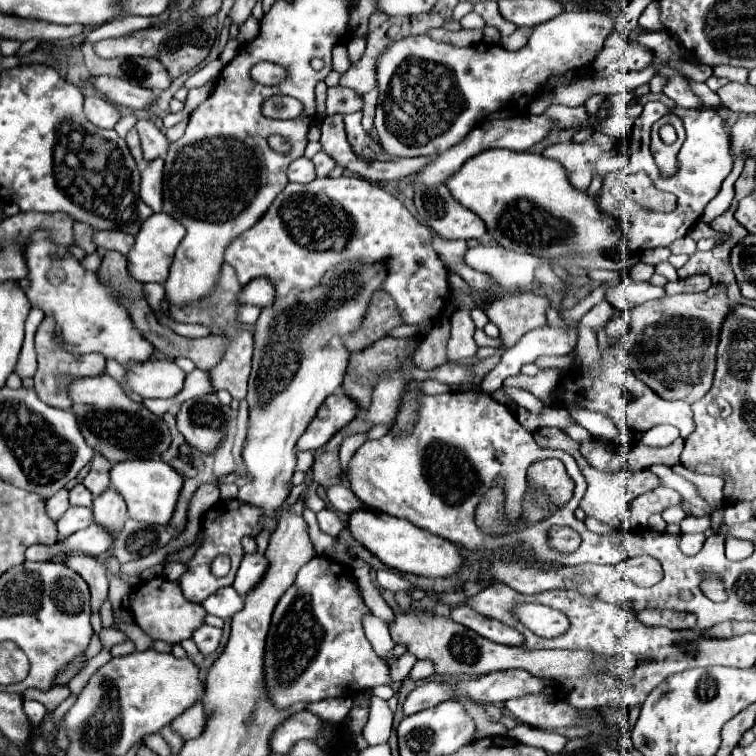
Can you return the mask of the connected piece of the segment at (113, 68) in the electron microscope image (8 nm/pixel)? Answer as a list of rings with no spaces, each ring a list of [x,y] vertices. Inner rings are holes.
[[[83,42],[81,46],[85,56],[85,66],[89,74],[109,74],[123,78],[135,86],[143,86],[149,90],[165,90],[171,84],[167,70],[163,70],[157,58],[111,58],[103,60],[93,52],[91,42]]]

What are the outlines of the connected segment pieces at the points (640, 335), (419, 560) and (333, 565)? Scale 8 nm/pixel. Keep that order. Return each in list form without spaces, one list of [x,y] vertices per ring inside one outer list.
[[[727,244],[717,246],[709,252],[695,252],[685,268],[679,270],[679,278],[697,272],[711,276],[713,286],[707,292],[665,296],[661,300],[645,302],[629,314],[633,320],[629,340],[633,338],[635,372],[653,392],[657,392],[665,400],[683,400],[687,404],[693,404],[711,390],[719,328],[723,324],[723,318],[729,314],[731,304],[745,300],[739,294],[739,286],[731,272],[729,254],[731,248]]]
[[[367,508],[353,512],[349,518],[349,530],[355,536],[355,540],[359,540],[367,550],[371,550],[385,566],[405,574],[415,574],[423,578],[449,578],[455,576],[465,564],[465,556],[459,552],[457,544],[429,534],[427,530],[417,528],[407,520],[377,510]]]
[[[315,556],[299,572],[293,586],[279,600],[265,644],[265,686],[275,708],[289,708],[297,702],[319,702],[327,698],[351,698],[361,690],[387,684],[399,692],[401,682],[391,682],[389,666],[375,654],[363,632],[361,618],[369,614],[363,598],[357,592],[355,576],[347,566],[329,556]]]

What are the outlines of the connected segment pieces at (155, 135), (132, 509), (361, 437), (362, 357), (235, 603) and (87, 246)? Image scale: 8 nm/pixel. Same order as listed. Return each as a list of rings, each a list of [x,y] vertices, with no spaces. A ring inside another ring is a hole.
[[[139,120],[137,122],[137,132],[139,132],[139,138],[141,138],[141,146],[143,146],[143,158],[147,162],[163,156],[169,148],[169,142],[165,138],[165,134],[157,128],[155,122],[151,120]]]
[[[127,460],[113,464],[111,486],[125,498],[129,518],[147,524],[167,526],[171,522],[179,492],[183,488],[183,476],[161,460]]]
[[[353,434],[353,436],[347,436],[341,444],[341,470],[343,470],[343,484],[349,486],[349,480],[347,480],[347,466],[353,458],[353,454],[357,452],[357,448],[367,440],[365,434]]]
[[[387,336],[359,352],[351,352],[349,368],[341,386],[345,394],[351,396],[361,406],[363,412],[371,404],[371,386],[377,374],[383,370],[397,370],[399,358],[403,356],[405,350],[407,354],[413,350],[407,340]]]
[[[227,586],[227,588],[221,588],[217,590],[215,594],[211,594],[205,602],[203,602],[203,608],[213,614],[213,616],[219,616],[219,618],[229,618],[233,614],[237,614],[241,608],[243,608],[243,600],[239,598],[239,594],[235,594],[235,588],[233,586]]]
[[[75,222],[75,224],[73,224],[75,246],[83,248],[83,250],[85,250],[85,254],[91,254],[91,252],[95,252],[95,246],[93,246],[93,240],[91,240],[93,232],[95,232],[95,230],[93,230],[91,226],[83,224],[83,222]]]

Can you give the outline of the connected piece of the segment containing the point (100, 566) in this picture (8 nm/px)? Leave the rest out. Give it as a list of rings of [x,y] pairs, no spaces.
[[[67,554],[65,564],[71,566],[77,574],[81,574],[81,578],[89,584],[93,610],[101,608],[101,604],[107,598],[107,586],[109,586],[105,564],[99,558],[85,554]]]

